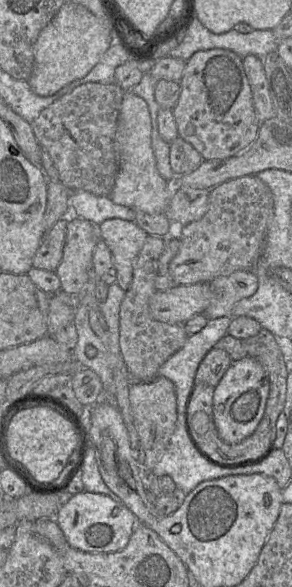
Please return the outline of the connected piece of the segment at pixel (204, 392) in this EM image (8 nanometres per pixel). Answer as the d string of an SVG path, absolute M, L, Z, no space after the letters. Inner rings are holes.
M195 385L187 410L189 434L196 447L208 457L222 463L231 463L251 456L249 440L252 435L237 444L221 440L213 418L213 394L215 387Z

